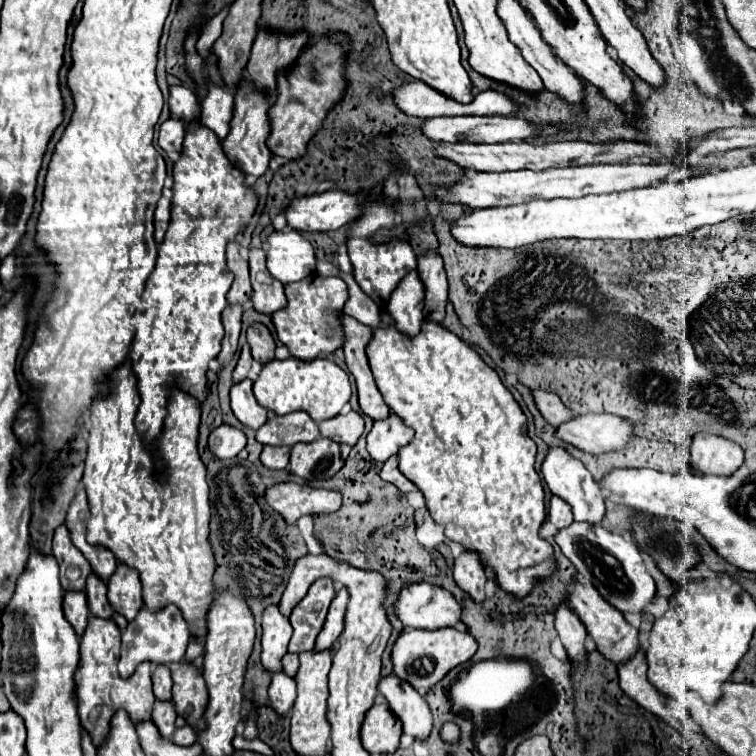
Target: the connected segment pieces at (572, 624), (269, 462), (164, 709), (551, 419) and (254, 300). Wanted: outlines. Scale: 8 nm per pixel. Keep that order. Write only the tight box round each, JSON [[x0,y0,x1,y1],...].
[[555,605,587,661],[261,447,289,469],[153,701,175,739],[531,389,573,427],[249,249,285,313]]

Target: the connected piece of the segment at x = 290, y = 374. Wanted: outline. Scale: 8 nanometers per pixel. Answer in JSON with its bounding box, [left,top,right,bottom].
[253,357,351,423]

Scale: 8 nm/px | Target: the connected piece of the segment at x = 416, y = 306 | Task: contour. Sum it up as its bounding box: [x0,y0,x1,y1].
[387,271,423,337]

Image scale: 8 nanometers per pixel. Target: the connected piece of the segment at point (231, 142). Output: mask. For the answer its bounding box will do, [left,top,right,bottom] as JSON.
[223,79,271,177]

